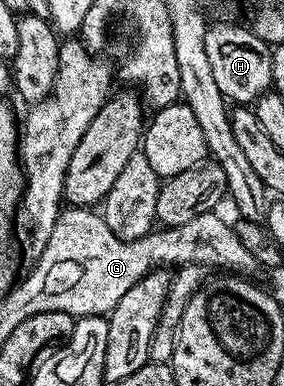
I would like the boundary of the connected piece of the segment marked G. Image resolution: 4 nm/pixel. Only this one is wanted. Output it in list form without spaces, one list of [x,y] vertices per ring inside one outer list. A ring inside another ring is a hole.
[[[71,205],[63,208],[48,243],[39,250],[36,265],[28,277],[20,281],[22,297],[26,297],[22,303],[26,316],[30,318],[47,311],[62,311],[75,319],[107,316],[140,279],[156,268],[172,264],[174,267],[220,265],[238,273],[256,271],[256,261],[236,235],[233,224],[219,215],[216,211],[205,212],[186,224],[151,230],[136,241],[122,241],[97,210]]]

